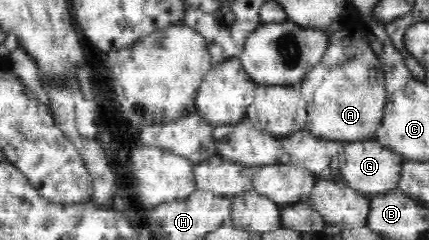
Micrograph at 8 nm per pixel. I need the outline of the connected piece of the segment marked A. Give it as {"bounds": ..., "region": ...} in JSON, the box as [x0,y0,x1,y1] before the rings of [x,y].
{"bounds":[302,25,387,142],"region":[[[344,25],[336,27],[330,35],[322,61],[302,80],[302,95],[308,109],[305,128],[312,135],[348,142],[374,137],[384,117],[387,93],[383,66],[370,45],[361,34],[352,34]]]}

